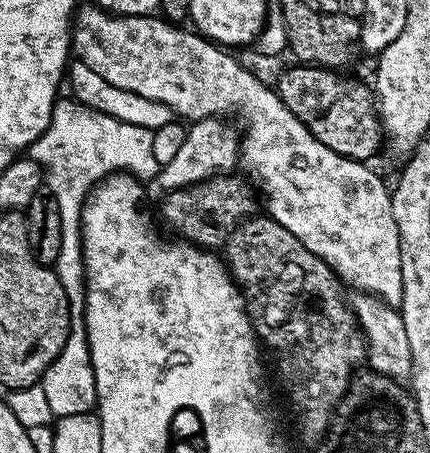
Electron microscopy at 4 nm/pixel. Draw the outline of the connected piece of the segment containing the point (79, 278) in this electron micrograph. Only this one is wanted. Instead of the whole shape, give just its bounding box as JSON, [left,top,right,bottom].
[27,97,159,417]

